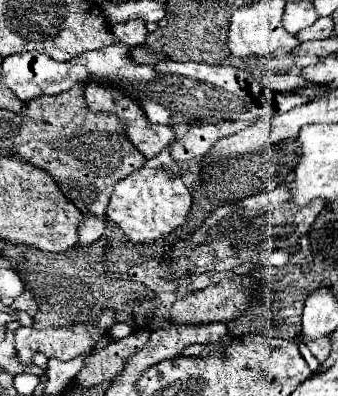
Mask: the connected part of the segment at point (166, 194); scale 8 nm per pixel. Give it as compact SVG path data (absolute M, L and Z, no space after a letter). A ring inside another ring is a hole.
M140 168L114 186L106 216L112 222L116 222L132 242L146 244L162 236L168 236L172 230L180 228L188 218L190 206L192 196L184 182L180 180L180 176L166 172L162 168L158 170Z

